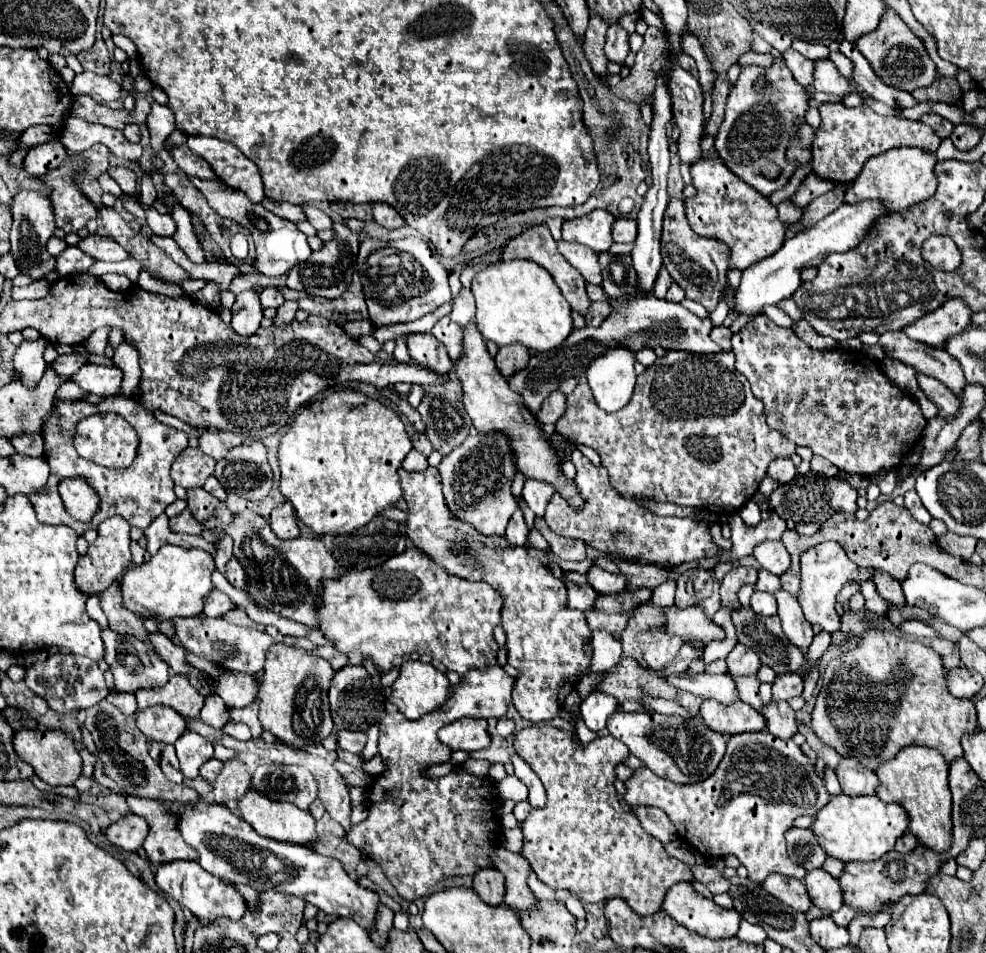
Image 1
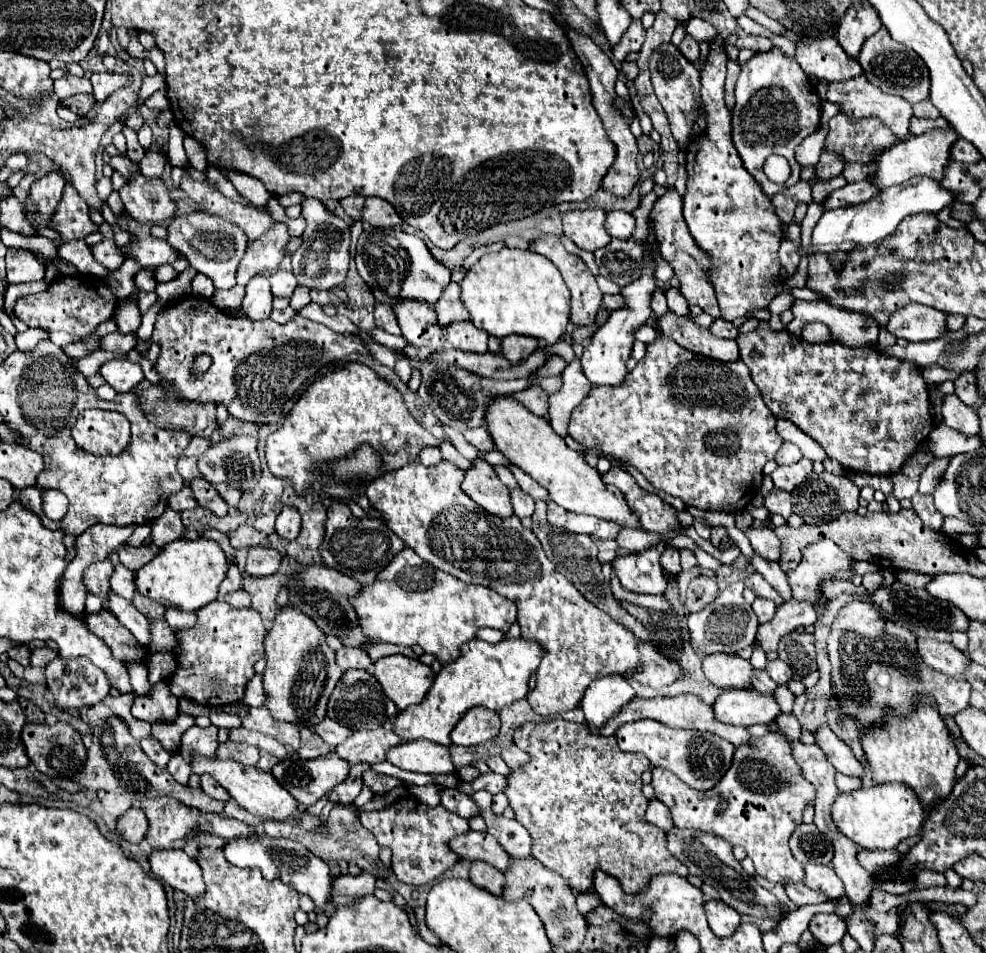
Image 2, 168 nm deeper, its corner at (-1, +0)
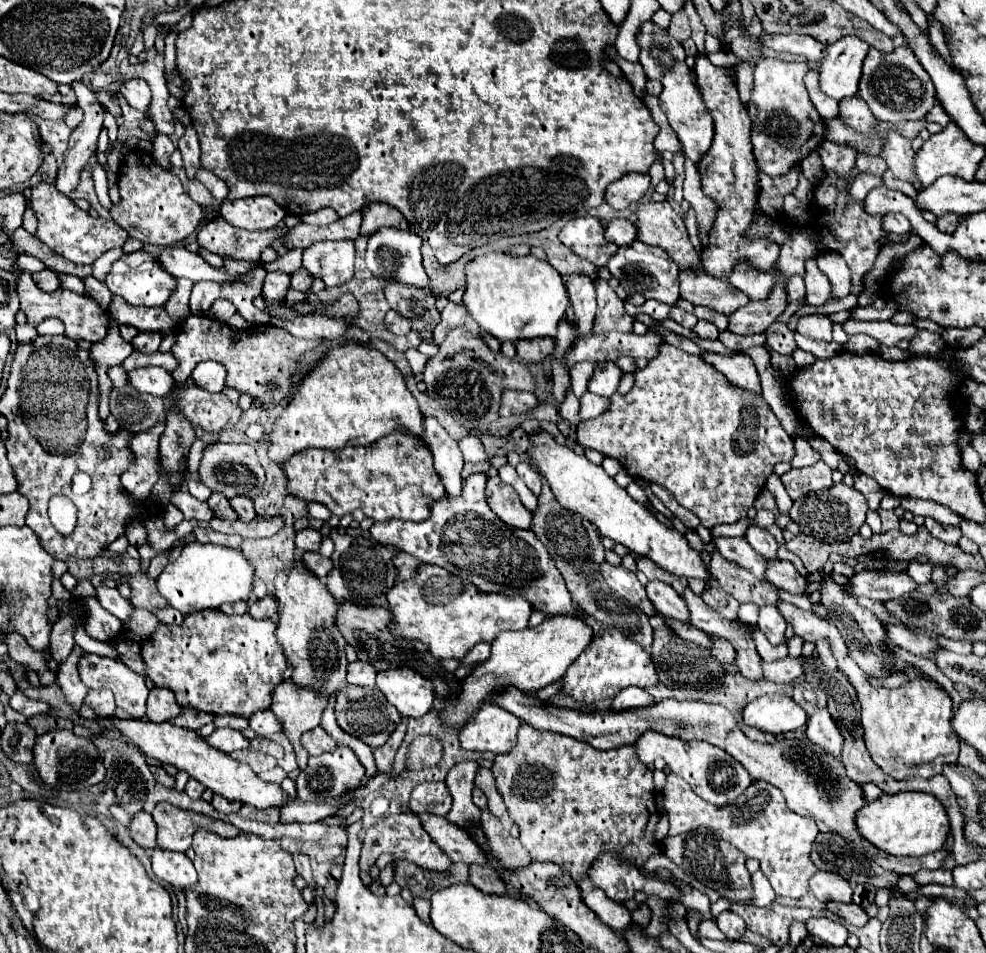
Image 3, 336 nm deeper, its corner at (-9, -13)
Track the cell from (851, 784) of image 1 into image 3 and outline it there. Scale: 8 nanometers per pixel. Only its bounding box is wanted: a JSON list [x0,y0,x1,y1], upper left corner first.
[805,709,843,759]

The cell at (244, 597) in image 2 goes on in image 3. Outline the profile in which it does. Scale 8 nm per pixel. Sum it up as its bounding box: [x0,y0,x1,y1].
[247,595,277,619]

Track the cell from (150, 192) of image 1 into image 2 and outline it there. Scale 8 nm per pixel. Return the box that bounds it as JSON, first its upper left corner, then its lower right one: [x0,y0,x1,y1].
[139,150,167,178]

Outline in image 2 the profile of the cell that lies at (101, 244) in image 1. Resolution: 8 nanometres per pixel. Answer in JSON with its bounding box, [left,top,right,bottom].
[121,236,179,268]

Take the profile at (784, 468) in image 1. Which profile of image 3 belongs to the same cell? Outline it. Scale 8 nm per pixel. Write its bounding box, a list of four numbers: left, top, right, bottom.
[791,437,821,469]

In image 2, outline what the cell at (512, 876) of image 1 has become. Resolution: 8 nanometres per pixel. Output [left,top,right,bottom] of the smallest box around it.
[449,830,509,872]

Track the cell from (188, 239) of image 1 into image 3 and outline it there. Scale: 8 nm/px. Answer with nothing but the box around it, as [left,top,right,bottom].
[179,125,201,179]

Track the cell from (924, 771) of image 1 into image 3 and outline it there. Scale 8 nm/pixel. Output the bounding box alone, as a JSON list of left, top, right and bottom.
[777,601,959,779]

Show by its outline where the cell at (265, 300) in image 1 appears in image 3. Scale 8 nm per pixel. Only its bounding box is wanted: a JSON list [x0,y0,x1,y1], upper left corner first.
[291,269,313,293]

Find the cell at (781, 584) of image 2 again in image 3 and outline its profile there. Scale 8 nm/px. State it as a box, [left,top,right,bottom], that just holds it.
[713,537,767,579]

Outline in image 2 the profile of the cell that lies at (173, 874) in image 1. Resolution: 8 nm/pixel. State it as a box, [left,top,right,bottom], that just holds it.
[149,850,205,896]

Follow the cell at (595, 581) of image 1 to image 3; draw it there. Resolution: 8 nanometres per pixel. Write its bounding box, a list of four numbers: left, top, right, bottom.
[645,581,689,621]

